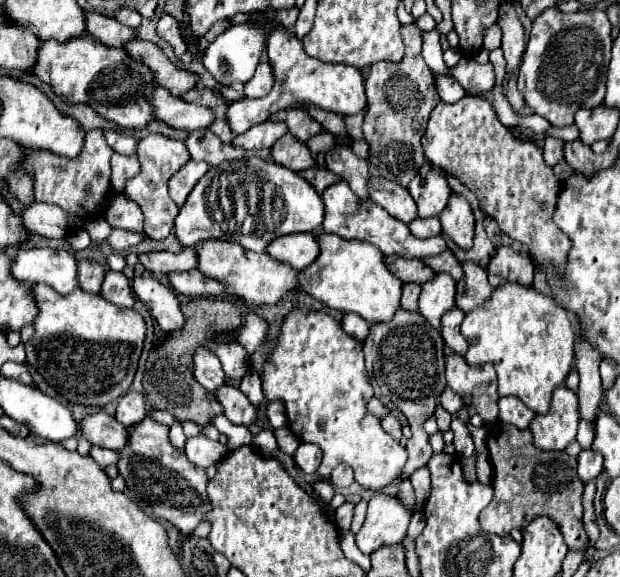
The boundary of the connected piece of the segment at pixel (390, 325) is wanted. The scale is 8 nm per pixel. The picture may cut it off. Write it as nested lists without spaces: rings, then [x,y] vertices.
[[[398,308],[392,320],[370,326],[370,334],[364,340],[362,350],[376,398],[384,404],[394,404],[394,408],[398,408],[410,422],[412,438],[406,442],[408,460],[398,474],[398,478],[408,478],[414,470],[426,466],[432,456],[428,434],[422,430],[422,422],[432,416],[438,396],[442,394],[442,388],[446,388],[442,334],[430,322],[426,322],[420,312],[406,312]]]

